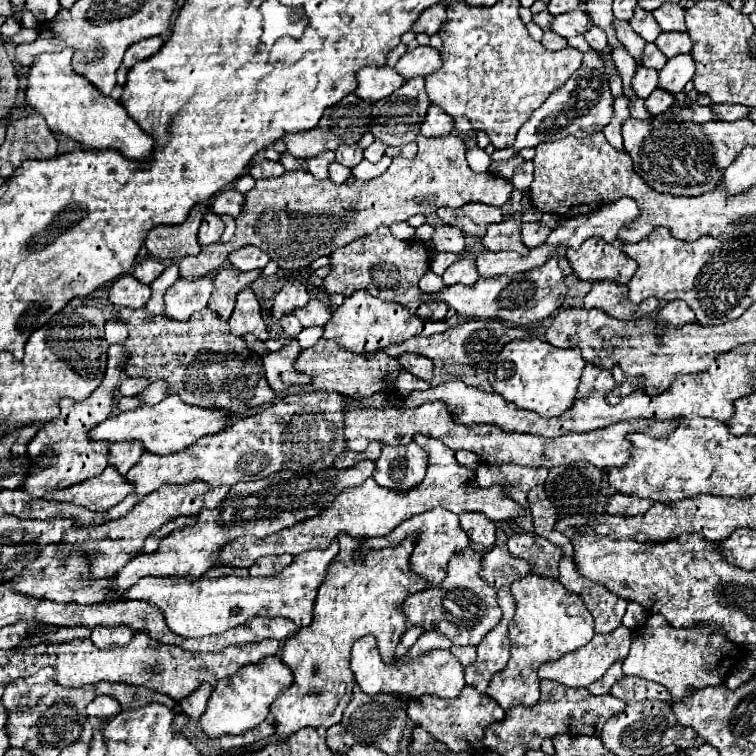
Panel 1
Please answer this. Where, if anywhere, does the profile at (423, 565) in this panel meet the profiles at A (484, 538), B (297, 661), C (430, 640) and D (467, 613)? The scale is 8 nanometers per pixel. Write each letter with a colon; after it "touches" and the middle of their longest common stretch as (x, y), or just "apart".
A: touches (464, 531)
B: touches (393, 546)
C: apart
D: touches (447, 564)

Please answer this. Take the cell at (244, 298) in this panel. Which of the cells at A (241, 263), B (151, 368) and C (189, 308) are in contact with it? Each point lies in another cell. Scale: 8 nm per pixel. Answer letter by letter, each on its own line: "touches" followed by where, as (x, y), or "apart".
A: apart
B: touches (231, 331)
C: apart

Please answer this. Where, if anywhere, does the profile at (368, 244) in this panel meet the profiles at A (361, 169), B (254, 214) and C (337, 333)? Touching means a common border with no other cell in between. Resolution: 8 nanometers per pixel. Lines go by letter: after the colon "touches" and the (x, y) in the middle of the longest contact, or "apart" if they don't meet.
A: apart
B: touches (358, 238)
C: touches (397, 303)

